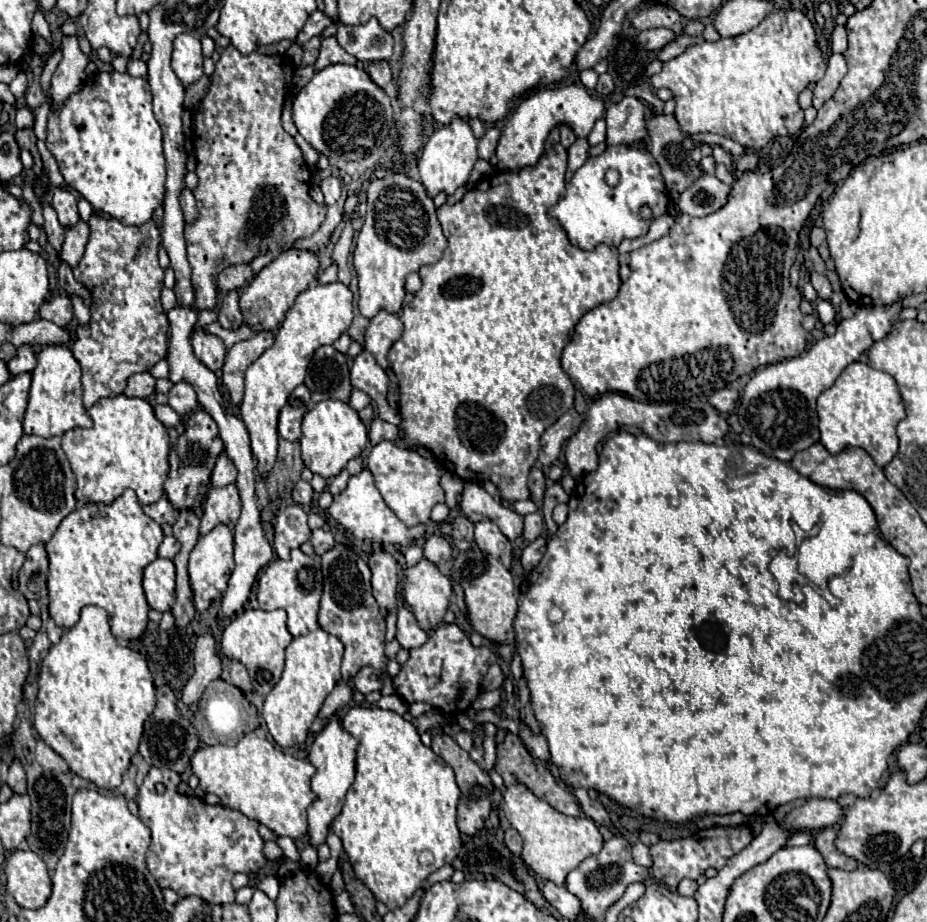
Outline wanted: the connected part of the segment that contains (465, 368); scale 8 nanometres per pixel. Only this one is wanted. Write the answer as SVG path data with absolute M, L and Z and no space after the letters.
M554 144L540 158L540 162L536 166L524 168L518 174L496 172L496 174L488 176L486 180L478 182L476 188L466 192L458 204L454 204L454 206L444 204L442 208L438 208L438 220L442 222L442 230L444 230L444 236L448 238L448 246L444 250L444 256L436 264L420 268L422 288L416 292L412 304L402 308L400 320L404 320L404 334L400 336L400 340L396 340L392 344L392 348L388 352L390 366L400 382L398 412L402 418L402 422L400 422L402 436L396 440L396 446L400 446L404 450L420 448L420 446L428 448L438 460L444 462L444 466L448 466L450 472L454 472L462 480L466 480L466 482L490 480L500 490L502 500L530 500L532 498L530 490L528 490L528 474L530 474L530 468L534 466L538 450L540 450L540 436L564 412L568 412L574 402L574 384L566 376L566 372L560 368L562 348L568 344L578 320L592 308L614 300L620 290L618 253L608 248L606 244L596 246L592 252L586 252L580 248L574 250L568 242L566 232L554 220L550 220L546 214L548 208L552 204L556 204L556 200L560 200L560 196L564 194L566 170L568 170L568 152L562 144Z

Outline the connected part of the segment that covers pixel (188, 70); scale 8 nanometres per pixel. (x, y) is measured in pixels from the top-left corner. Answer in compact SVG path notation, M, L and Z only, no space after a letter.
M178 34L174 38L174 50L172 50L172 70L180 78L184 86L196 82L204 70L202 70L202 50L200 40L190 34Z

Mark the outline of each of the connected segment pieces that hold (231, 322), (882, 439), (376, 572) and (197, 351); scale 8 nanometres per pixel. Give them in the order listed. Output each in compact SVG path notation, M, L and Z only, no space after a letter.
M236 290L228 292L228 296L222 300L222 306L218 310L218 322L222 328L230 328L230 330L236 330L242 326L242 314L238 308L238 292Z
M852 362L834 382L832 388L818 396L818 428L820 442L830 454L846 448L862 448L880 468L884 468L898 452L896 426L906 418L904 404L896 380L864 362Z
M374 546L368 556L368 566L372 570L372 590L384 616L396 608L396 586L398 586L398 564L392 552Z
M198 330L192 338L192 348L194 348L194 356L212 372L220 370L224 366L224 358L226 358L226 348L222 344L220 338L206 334L202 330Z

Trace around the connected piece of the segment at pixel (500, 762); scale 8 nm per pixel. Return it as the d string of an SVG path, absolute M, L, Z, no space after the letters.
M510 744L498 746L496 766L494 766L494 768L496 768L498 774L504 778L504 784L506 784L506 786L508 786L508 784L522 782L522 784L528 786L538 798L546 800L546 802L548 802L552 808L556 808L558 812L562 812L562 814L566 814L566 816L580 816L580 814L582 814L578 802L574 800L574 796L572 796L566 788L562 788L562 786L556 784L554 776L552 776L550 770L546 768L546 764L544 764L542 760L534 760L534 758L524 750L524 744L518 744L516 748L514 748L514 746L510 748Z

